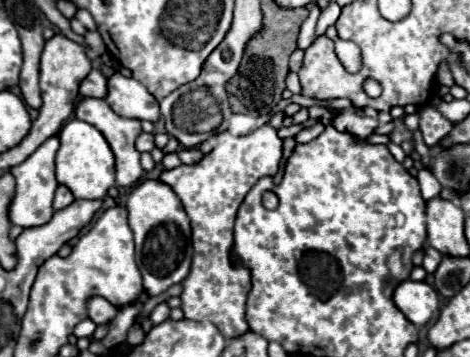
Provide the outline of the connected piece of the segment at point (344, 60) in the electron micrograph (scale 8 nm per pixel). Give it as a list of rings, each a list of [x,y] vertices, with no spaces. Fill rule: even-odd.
[[[335,26],[329,27],[325,34],[334,41],[336,53],[343,54],[337,56],[345,69],[351,73],[358,72],[362,66],[360,48],[354,42],[340,39]]]

